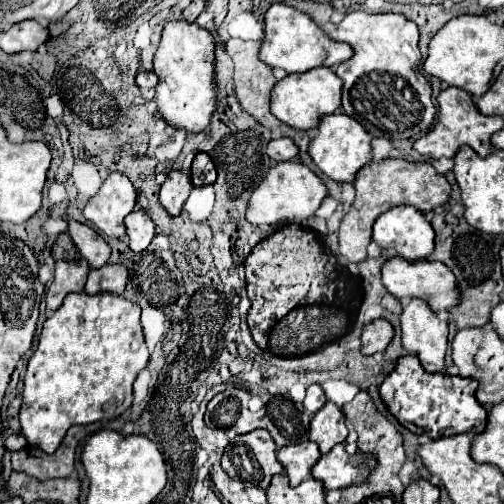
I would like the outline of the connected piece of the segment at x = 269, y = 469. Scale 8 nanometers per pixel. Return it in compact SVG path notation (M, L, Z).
M266 429L236 435L222 455L222 469L244 485L268 489L270 479L284 469L276 459L276 443Z

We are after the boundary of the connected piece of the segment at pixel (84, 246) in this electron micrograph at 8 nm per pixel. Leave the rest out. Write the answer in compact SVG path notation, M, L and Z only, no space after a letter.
M70 219L66 233L70 235L70 239L74 241L80 255L88 261L90 267L98 269L98 267L106 265L106 261L110 257L110 247L94 229Z

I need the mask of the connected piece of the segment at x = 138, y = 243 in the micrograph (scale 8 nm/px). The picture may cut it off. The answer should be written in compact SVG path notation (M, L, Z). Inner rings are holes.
M142 209L132 211L126 217L126 231L128 231L128 237L130 237L130 249L134 253L142 253L156 235L152 219Z

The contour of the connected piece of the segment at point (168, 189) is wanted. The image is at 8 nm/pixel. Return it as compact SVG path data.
M170 171L166 175L166 181L162 183L162 189L160 189L160 197L158 199L160 199L162 207L172 217L176 217L176 215L180 215L182 205L188 199L190 191L192 191L190 179L184 173L180 173L180 171Z

